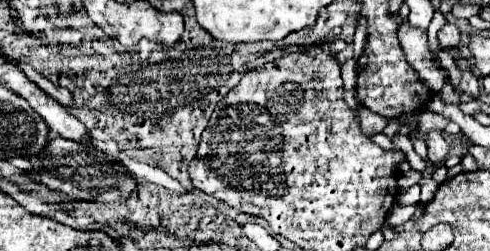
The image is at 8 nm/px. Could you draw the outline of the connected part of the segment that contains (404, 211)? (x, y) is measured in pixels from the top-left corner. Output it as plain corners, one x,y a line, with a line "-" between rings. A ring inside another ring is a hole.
412,204
412,206
394,206
394,208
390,210
390,214
388,214
386,222
388,222
388,226
396,228
396,226
400,226
400,224
408,222
408,220
410,220
410,216
412,216
414,212
416,212
416,204

